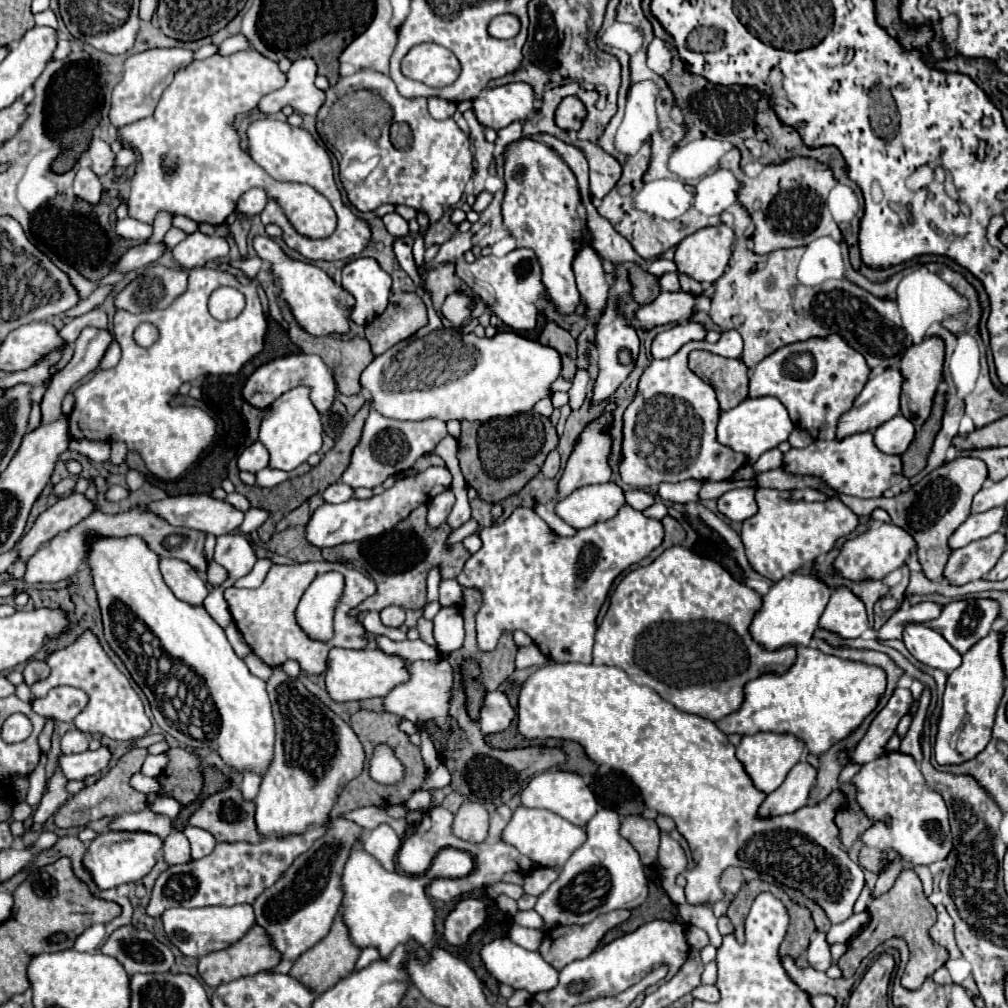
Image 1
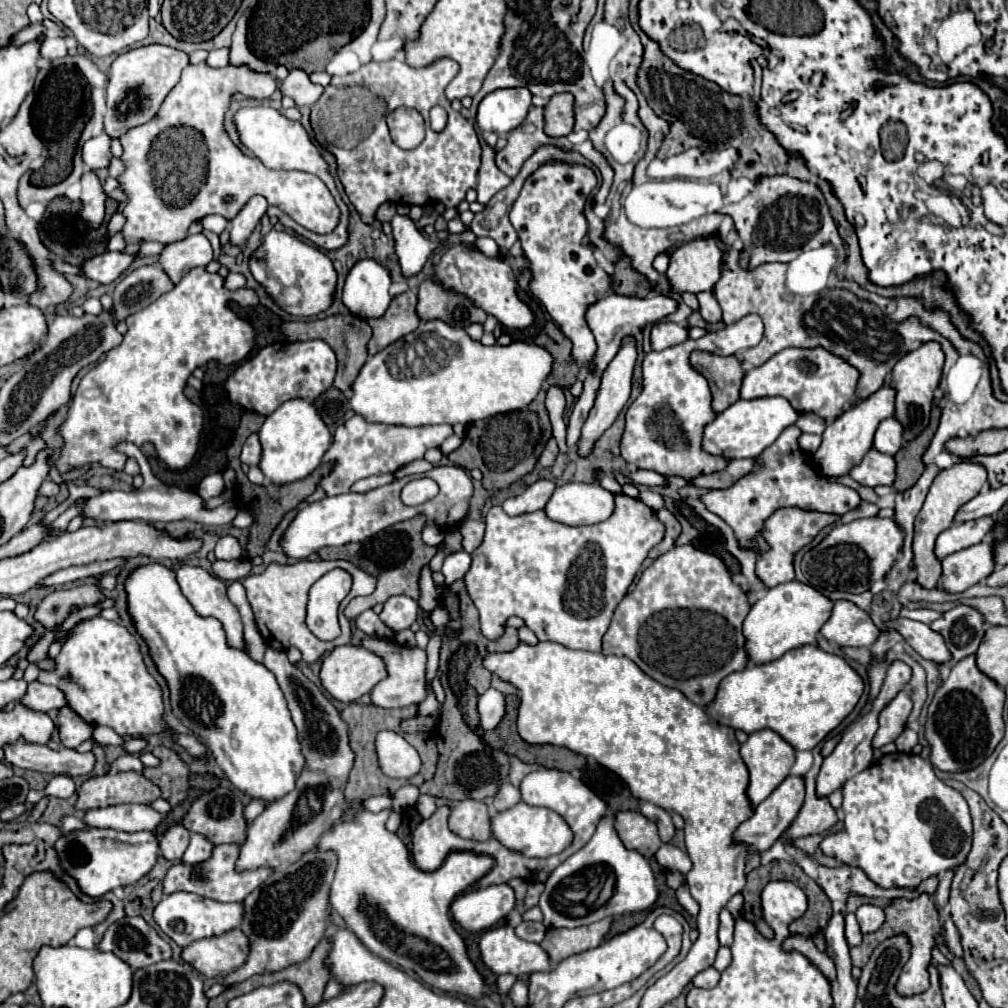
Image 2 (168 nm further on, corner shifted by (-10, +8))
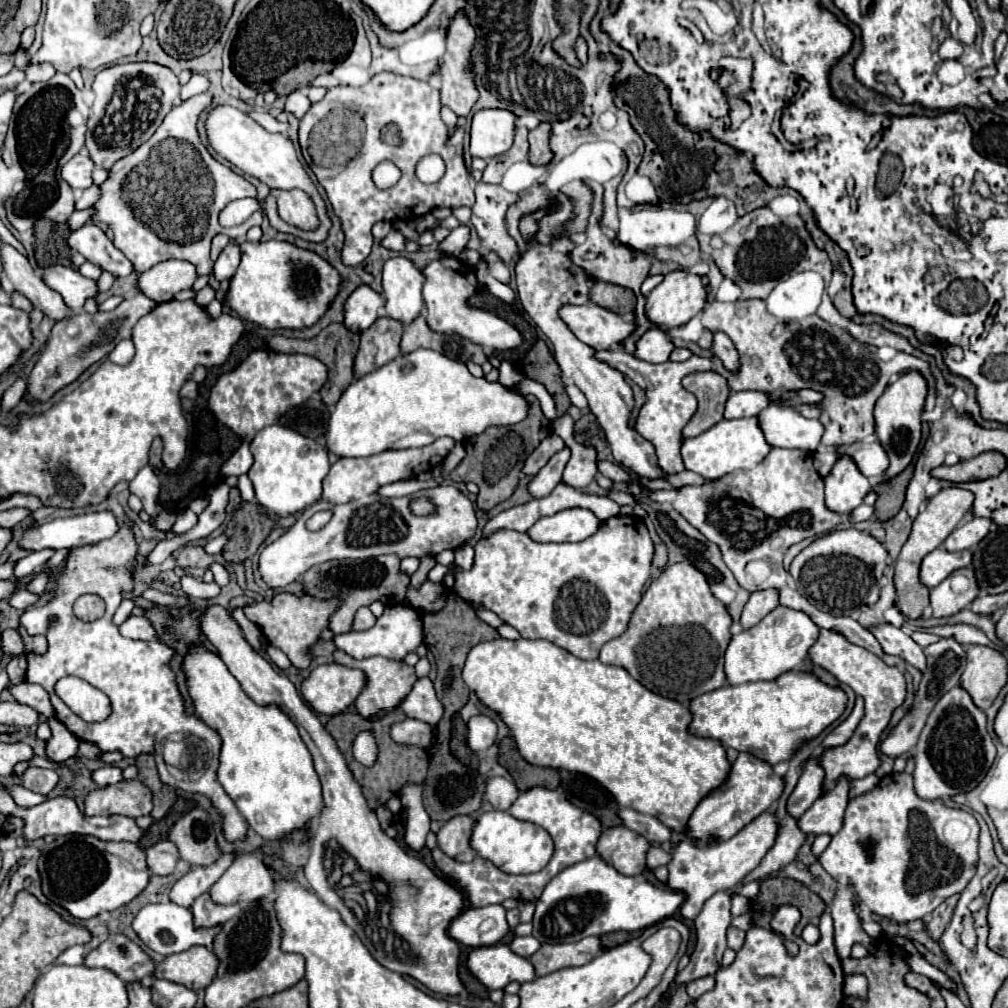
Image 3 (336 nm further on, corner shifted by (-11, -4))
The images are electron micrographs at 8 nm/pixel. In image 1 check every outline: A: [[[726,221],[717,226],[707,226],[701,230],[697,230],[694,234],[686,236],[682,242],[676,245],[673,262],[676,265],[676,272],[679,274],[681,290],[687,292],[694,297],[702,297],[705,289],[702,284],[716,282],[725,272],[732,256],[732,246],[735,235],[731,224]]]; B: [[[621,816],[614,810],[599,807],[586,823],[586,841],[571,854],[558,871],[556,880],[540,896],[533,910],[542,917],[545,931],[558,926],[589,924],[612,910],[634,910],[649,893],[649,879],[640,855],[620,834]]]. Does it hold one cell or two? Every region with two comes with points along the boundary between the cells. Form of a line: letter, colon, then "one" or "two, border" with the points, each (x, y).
A: two, border (679, 274), (686, 273), (701, 284)
B: one

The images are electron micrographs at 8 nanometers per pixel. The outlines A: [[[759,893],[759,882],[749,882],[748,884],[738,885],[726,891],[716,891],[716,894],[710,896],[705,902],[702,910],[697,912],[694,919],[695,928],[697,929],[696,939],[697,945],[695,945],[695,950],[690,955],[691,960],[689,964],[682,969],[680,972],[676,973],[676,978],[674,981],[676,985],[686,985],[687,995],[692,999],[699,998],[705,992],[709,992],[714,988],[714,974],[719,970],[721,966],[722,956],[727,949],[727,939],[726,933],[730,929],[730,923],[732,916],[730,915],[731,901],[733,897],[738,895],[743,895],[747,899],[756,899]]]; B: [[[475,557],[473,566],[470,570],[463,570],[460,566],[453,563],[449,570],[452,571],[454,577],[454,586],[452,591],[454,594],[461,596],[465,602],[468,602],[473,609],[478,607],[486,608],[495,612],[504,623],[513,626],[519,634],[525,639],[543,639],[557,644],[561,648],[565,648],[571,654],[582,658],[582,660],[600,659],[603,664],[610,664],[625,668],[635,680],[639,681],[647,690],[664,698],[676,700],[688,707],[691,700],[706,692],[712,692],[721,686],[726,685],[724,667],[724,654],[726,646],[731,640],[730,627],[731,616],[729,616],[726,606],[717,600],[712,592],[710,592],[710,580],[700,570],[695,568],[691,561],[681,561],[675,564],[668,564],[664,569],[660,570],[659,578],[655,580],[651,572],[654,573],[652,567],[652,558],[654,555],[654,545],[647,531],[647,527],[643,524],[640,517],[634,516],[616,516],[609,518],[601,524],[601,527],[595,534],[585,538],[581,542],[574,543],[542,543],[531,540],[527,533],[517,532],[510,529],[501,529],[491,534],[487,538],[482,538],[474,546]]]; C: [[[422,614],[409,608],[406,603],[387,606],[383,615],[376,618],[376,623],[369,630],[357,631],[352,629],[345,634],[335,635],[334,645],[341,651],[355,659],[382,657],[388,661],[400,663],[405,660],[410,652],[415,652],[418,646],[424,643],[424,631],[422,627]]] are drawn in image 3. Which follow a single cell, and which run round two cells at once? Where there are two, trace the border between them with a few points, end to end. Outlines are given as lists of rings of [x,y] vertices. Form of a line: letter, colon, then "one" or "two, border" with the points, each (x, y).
A: two, border (713, 976), (710, 974), (702, 975), (685, 984)
B: two, border (651, 577), (632, 611), (626, 629), (600, 648), (600, 658)
C: one

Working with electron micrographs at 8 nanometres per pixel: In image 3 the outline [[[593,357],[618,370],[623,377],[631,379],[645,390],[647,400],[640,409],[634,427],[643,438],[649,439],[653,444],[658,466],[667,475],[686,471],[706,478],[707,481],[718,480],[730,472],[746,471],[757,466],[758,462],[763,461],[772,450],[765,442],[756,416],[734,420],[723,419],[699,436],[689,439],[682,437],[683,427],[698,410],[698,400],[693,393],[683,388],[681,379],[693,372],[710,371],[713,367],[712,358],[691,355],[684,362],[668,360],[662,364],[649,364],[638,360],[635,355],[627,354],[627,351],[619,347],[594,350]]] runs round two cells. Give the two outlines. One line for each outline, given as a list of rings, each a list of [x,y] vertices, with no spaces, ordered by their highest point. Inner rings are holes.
[[[619,347],[607,350],[594,350],[593,357],[602,360],[606,365],[618,370],[623,377],[631,379],[642,390],[645,390],[647,400],[640,409],[639,416],[634,427],[637,432],[653,444],[656,450],[658,466],[667,475],[679,474],[685,471],[685,465],[681,456],[681,445],[684,438],[681,435],[683,427],[693,418],[698,410],[698,400],[693,393],[685,390],[681,385],[681,379],[687,374],[699,371],[710,371],[713,367],[712,358],[703,358],[691,355],[684,362],[668,360],[662,364],[649,364],[635,358],[635,355],[627,354],[627,351]]]
[[[756,416],[723,419],[703,434],[684,439],[680,449],[685,471],[695,473],[707,481],[718,480],[730,472],[749,470],[763,461],[771,450],[771,446],[765,442]]]

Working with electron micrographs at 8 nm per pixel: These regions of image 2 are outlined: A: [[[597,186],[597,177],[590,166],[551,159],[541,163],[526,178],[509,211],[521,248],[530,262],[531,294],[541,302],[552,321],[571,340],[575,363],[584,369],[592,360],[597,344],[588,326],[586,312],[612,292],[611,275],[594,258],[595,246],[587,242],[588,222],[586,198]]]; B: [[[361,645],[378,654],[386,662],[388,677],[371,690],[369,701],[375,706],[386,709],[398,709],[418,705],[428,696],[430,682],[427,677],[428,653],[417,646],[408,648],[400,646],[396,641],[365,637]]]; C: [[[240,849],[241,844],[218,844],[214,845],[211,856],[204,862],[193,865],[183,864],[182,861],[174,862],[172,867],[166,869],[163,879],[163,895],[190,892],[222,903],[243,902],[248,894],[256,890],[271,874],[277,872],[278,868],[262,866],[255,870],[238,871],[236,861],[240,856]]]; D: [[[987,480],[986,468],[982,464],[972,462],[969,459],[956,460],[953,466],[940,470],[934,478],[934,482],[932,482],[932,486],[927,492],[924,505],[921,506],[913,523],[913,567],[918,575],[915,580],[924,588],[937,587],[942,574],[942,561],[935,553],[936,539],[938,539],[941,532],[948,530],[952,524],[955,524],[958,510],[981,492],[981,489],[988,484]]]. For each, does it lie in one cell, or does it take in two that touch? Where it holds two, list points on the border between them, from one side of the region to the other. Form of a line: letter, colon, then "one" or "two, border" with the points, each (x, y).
A: one
B: one
C: one
D: one

